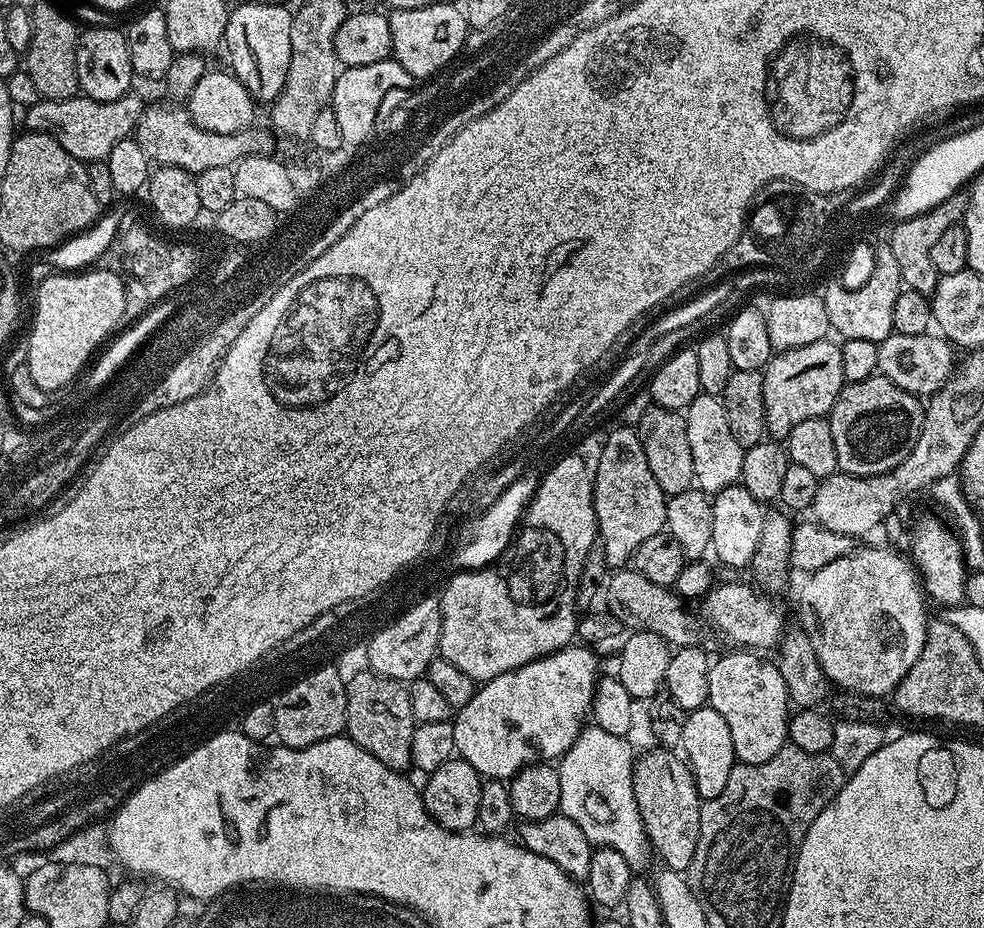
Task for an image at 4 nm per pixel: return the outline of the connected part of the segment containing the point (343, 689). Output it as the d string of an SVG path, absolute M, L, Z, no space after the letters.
M331 666L319 675L311 676L299 687L292 689L281 701L280 711L274 714L275 739L286 748L305 748L323 740L341 735L347 729L346 698L348 686L345 677L340 677L336 666Z

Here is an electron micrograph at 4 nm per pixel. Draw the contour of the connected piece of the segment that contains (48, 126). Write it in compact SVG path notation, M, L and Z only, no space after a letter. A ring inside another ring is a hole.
M129 94L114 102L98 102L89 96L78 95L69 100L40 99L23 113L23 127L29 132L45 132L53 136L74 158L85 162L94 160L107 161L110 150L118 146L118 142L129 139L136 131L136 123L144 113L146 104Z

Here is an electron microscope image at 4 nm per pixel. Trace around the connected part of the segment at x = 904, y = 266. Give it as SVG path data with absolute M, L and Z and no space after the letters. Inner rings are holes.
M959 190L950 194L945 201L939 202L932 209L926 210L925 213L891 225L890 243L894 250L894 259L898 262L900 283L905 289L931 297L932 291L938 286L941 275L934 270L934 261L930 259L930 249L938 243L938 238L942 238L945 230L955 228L963 221L967 209L968 192Z

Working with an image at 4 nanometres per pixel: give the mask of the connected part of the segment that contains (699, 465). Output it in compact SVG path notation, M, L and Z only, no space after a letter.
M698 395L694 402L690 402L683 417L686 422L686 439L690 441L692 479L695 487L702 492L715 494L726 490L726 486L737 483L742 474L744 449L741 448L738 438L734 438L730 422L726 422L723 399L718 396Z

